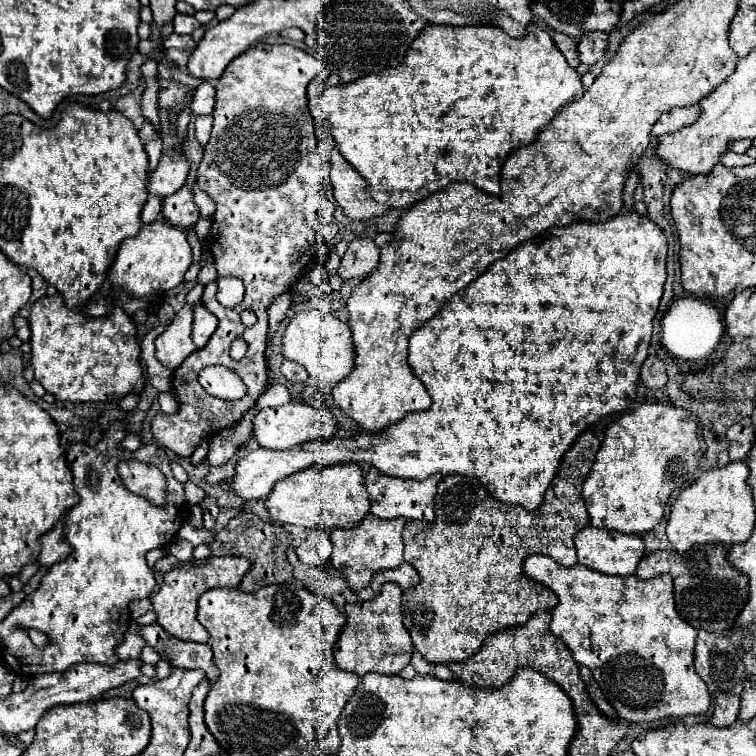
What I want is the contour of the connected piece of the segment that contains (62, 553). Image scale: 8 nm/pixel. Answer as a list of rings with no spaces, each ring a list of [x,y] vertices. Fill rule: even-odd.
[[[58,522],[52,530],[48,530],[42,538],[40,538],[40,554],[36,558],[36,562],[42,568],[48,568],[60,560],[64,560],[70,554],[70,546],[62,536],[62,524]]]

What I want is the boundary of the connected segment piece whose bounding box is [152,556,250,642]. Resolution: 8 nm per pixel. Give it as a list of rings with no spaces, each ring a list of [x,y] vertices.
[[[212,556],[208,560],[186,560],[178,562],[172,570],[164,574],[164,582],[158,592],[152,596],[154,612],[158,614],[156,624],[160,624],[168,634],[178,640],[192,640],[192,642],[208,642],[206,628],[198,622],[198,598],[210,588],[238,588],[242,576],[250,570],[248,558],[234,558],[234,556]]]

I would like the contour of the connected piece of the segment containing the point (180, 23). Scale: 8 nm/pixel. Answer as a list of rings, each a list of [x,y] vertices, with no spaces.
[[[176,14],[176,18],[174,18],[174,32],[176,34],[192,34],[198,26],[200,26],[200,22],[194,16]]]

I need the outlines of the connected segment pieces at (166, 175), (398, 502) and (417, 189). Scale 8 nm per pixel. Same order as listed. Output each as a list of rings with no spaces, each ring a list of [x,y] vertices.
[[[174,148],[162,152],[156,170],[148,178],[148,192],[158,198],[166,198],[174,194],[178,188],[184,186],[188,170],[190,170],[190,162],[186,156],[176,154]]]
[[[374,466],[368,470],[366,474],[366,490],[372,502],[372,512],[378,514],[380,518],[398,518],[404,516],[408,520],[426,520],[432,522],[434,520],[434,494],[436,494],[436,484],[440,482],[442,474],[434,474],[430,478],[424,480],[408,480],[408,478],[394,478],[394,476],[386,476],[380,470],[376,470]]]
[[[536,22],[526,28],[526,36],[522,38],[512,38],[502,28],[490,24],[430,24],[414,38],[398,68],[394,66],[350,84],[326,88],[322,94],[326,120],[336,142],[330,158],[334,198],[348,218],[368,220],[390,208],[408,208],[452,182],[468,182],[488,194],[498,194],[500,166],[508,152],[534,142],[538,130],[582,94],[580,74],[568,66],[564,54],[554,46],[550,32]]]

